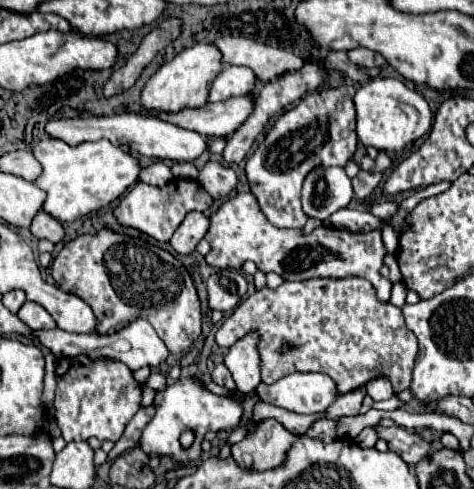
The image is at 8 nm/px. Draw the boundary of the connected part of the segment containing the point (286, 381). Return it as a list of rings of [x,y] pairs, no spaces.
[[[322,373],[286,375],[272,385],[260,383],[254,393],[264,403],[302,415],[322,413],[338,397],[334,381]]]

